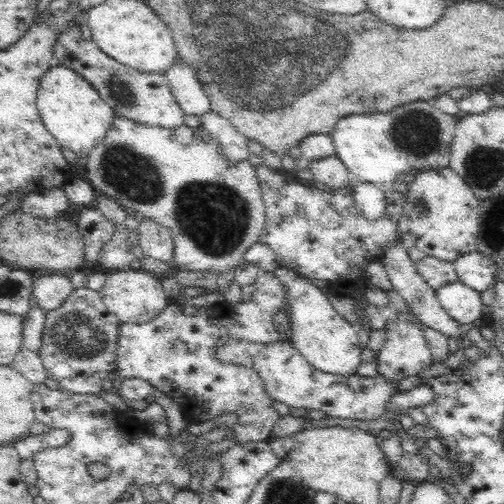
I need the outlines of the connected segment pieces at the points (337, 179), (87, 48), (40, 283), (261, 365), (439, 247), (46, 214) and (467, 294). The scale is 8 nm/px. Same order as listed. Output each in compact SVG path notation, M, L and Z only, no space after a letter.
M336 155L312 160L307 168L313 176L314 185L326 189L335 190L354 182L348 169Z
M73 21L54 40L52 56L55 64L72 69L86 79L115 115L153 127L172 129L184 125L186 114L171 94L163 72L142 72L114 60L102 52L94 41L82 38L81 24Z
M44 275L34 279L33 294L44 313L56 310L73 290L70 279L64 275Z
M222 339L214 348L213 353L226 364L244 364L245 367L253 368L256 374L260 375L260 382L270 400L283 402L289 408L313 408L321 410L327 417L352 420L376 420L388 415L387 404L393 395L382 375L364 377L358 373L344 375L322 372L314 368L288 339L274 340L270 343L248 343L236 339Z
M449 166L420 171L416 179L408 184L408 192L404 193L405 203L402 216L398 224L399 237L406 249L416 248L425 255L454 262L460 256L475 250L477 232L479 231L479 206L481 199L478 198L470 186L466 184L459 173L454 172Z
M52 189L52 192L27 193L18 202L16 210L34 218L49 219L55 215L64 215L69 205L70 202L63 189Z
M459 280L438 288L436 296L442 308L458 324L470 324L484 318L480 293L472 290Z

